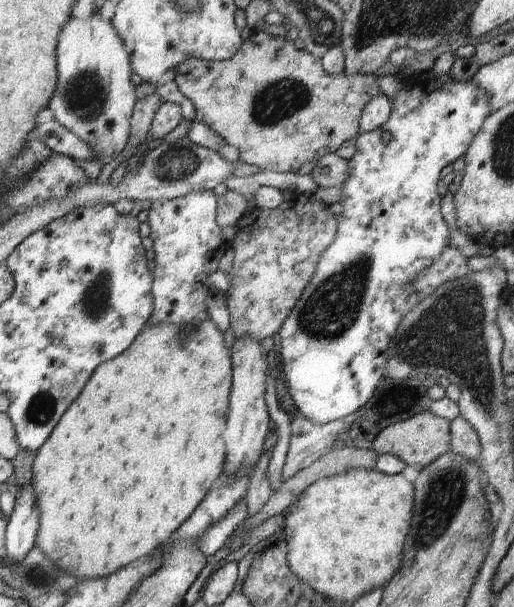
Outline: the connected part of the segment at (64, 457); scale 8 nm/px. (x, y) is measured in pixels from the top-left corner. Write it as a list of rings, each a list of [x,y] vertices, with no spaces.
[[[210,317],[194,325],[146,325],[126,351],[111,360],[102,362],[92,372],[80,395],[64,412],[46,443],[37,451],[38,454],[33,461],[33,478],[30,484],[35,489],[39,509],[39,528],[35,544],[42,553],[61,570],[72,574],[75,578],[92,579],[113,574],[140,557],[151,555],[154,550],[167,543],[171,535],[192,515],[204,496],[224,475],[226,448],[223,433],[226,429],[231,385],[231,350],[224,342],[224,333]]]

